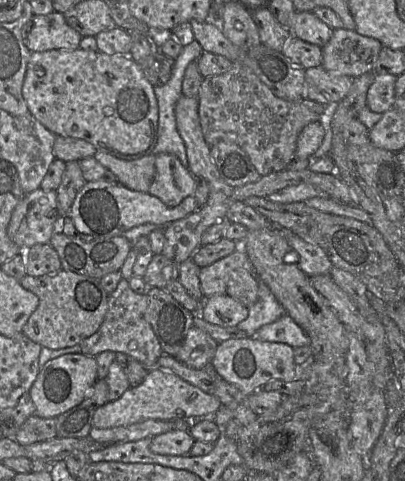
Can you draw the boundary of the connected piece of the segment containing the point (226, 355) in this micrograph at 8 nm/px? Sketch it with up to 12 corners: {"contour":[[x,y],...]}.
{"contour":[[220,342],[210,366],[245,397],[299,379],[293,347]]}

